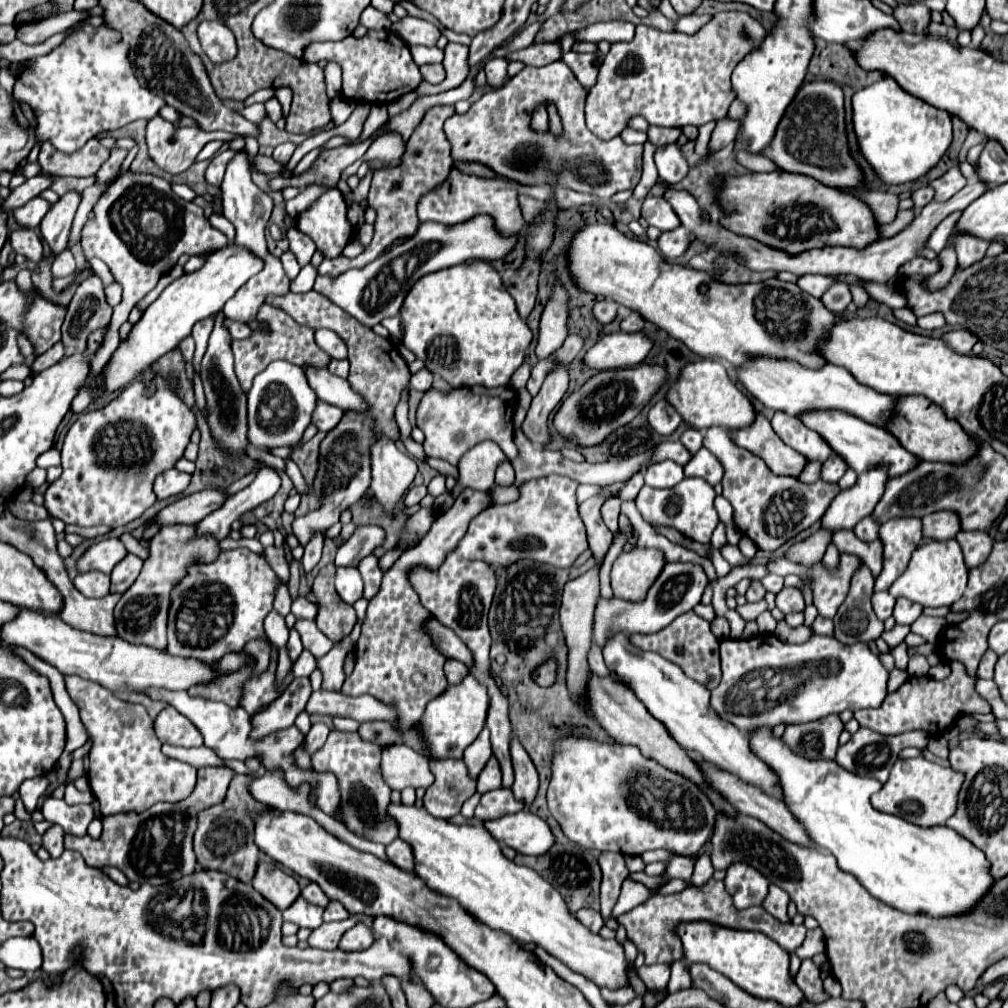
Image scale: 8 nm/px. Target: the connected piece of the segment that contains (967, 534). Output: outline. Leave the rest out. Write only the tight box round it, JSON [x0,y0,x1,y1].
[955,531,993,569]

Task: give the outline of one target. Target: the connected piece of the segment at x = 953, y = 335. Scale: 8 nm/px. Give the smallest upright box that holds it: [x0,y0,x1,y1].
[945,329,977,353]

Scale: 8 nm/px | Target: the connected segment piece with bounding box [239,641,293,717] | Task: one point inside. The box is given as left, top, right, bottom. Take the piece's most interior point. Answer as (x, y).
(259, 691)

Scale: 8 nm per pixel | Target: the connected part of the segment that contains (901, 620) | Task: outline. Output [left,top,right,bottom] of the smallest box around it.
[893,599,923,625]

